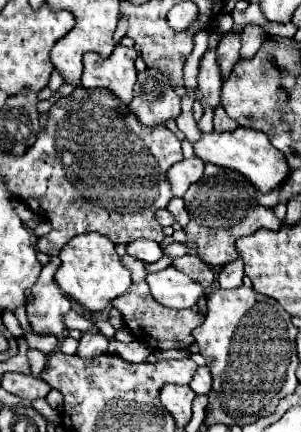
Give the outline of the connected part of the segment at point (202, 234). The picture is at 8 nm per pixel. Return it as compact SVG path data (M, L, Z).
M206 164L204 180L198 184L204 184L204 190L188 190L182 200L190 212L190 222L184 228L188 238L186 242L196 244L196 252L202 262L222 268L238 258L238 238L254 234L260 228L278 230L282 226L282 222L274 216L272 208L264 208L254 202L258 190L246 178L226 174L224 168Z

